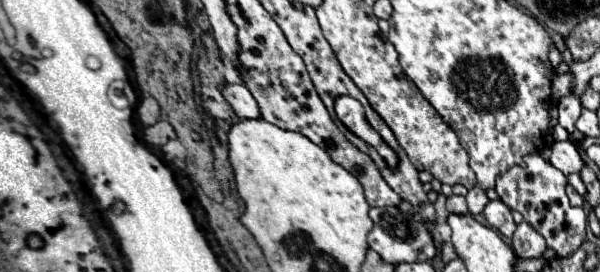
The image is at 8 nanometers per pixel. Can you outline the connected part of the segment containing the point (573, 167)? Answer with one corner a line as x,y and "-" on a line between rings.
556,141
552,145
552,155
550,155
550,163
560,169
564,175
570,173
580,173
584,161
578,153
578,147
572,141

